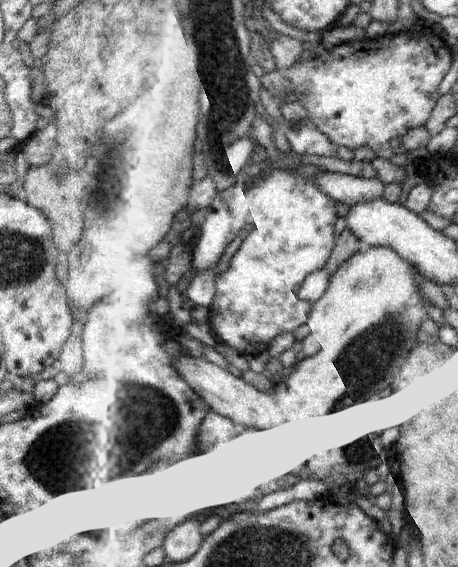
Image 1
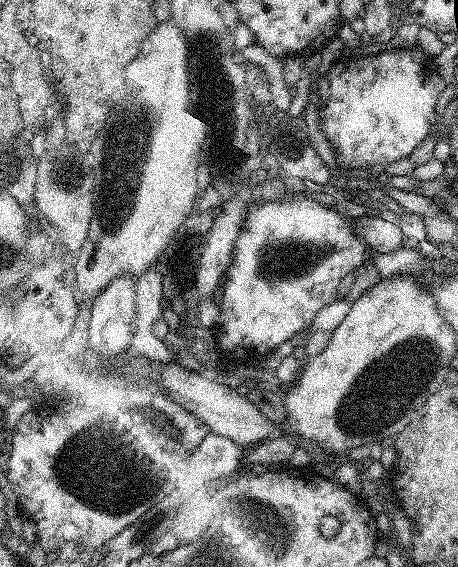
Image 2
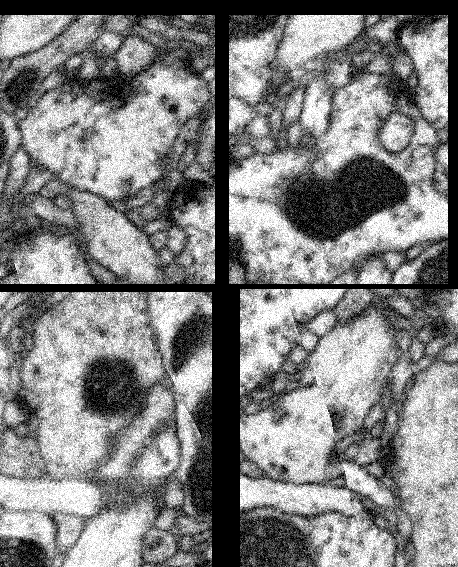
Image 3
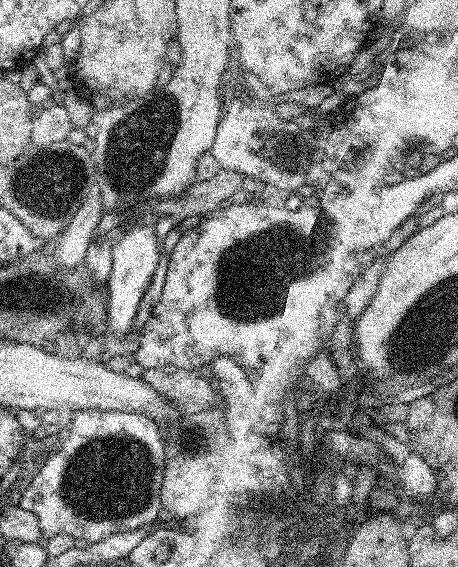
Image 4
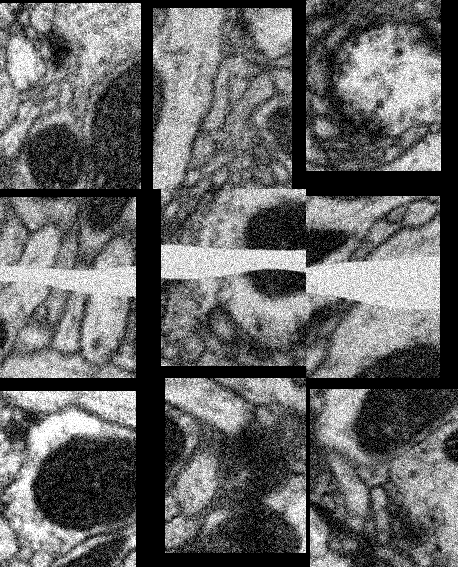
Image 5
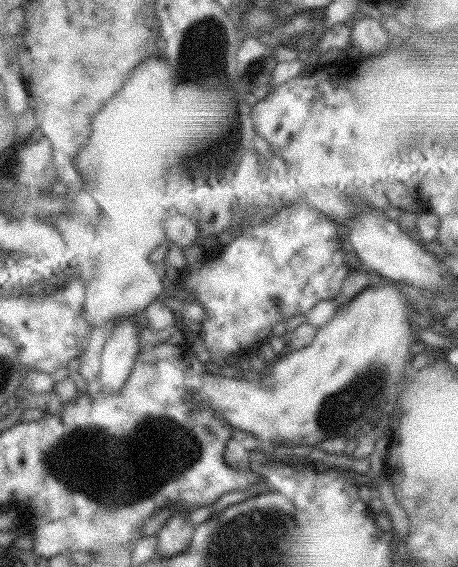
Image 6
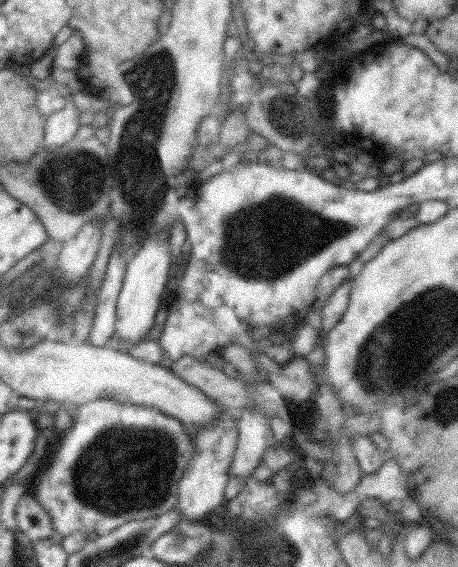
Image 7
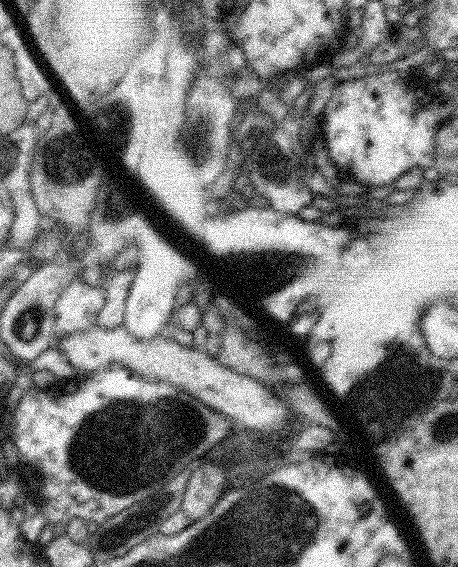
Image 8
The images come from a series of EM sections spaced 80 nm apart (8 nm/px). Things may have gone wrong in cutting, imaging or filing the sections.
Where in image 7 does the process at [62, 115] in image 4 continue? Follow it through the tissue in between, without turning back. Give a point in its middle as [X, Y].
[62, 127]

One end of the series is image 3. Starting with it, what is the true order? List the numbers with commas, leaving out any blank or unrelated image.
3, 6, 1, 2, 8, 5, 7, 4

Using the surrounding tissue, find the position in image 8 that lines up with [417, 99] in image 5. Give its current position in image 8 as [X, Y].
[406, 148]

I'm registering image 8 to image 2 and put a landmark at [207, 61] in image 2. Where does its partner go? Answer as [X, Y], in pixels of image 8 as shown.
[194, 86]

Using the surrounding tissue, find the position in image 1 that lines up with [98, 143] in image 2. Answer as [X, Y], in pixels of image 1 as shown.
[91, 147]

